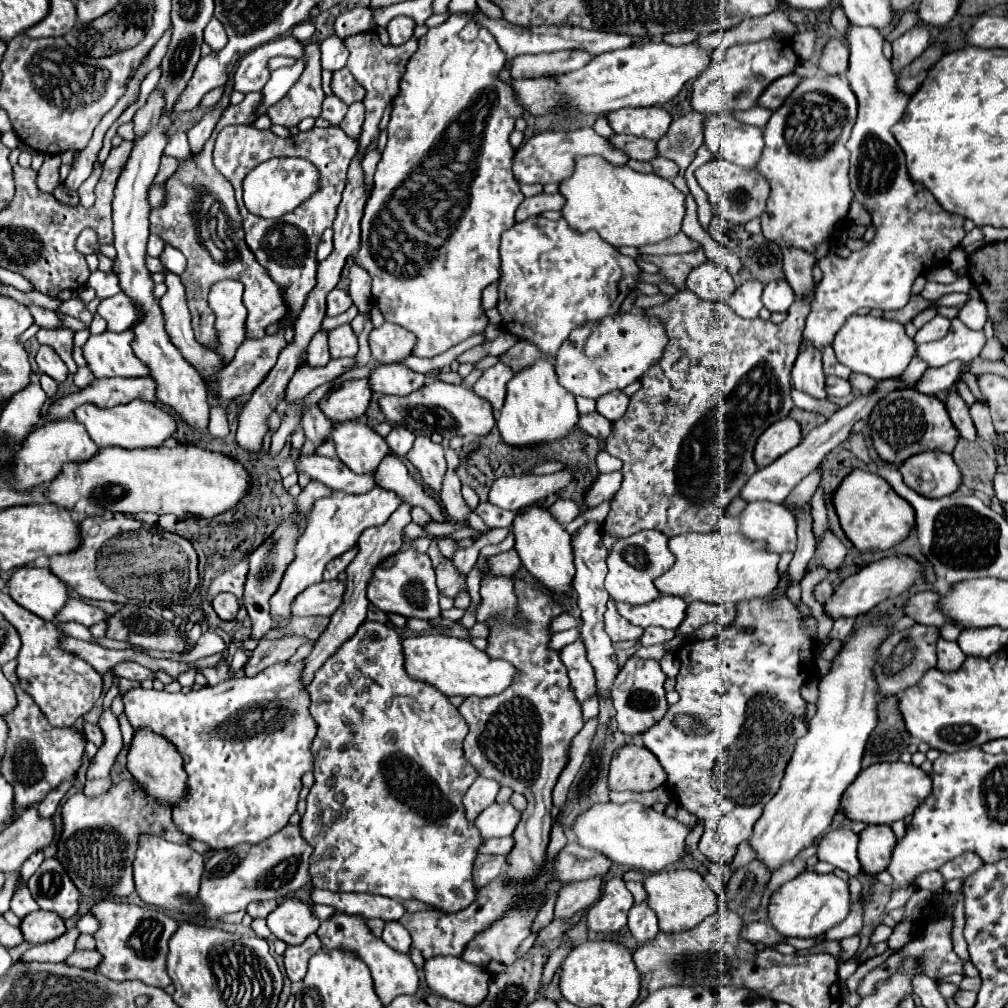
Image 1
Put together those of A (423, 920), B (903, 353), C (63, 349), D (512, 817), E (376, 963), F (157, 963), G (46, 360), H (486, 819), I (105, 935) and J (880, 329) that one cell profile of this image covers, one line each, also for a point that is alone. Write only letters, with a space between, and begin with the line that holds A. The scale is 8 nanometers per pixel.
A
B J
C
D H
E
F I
G

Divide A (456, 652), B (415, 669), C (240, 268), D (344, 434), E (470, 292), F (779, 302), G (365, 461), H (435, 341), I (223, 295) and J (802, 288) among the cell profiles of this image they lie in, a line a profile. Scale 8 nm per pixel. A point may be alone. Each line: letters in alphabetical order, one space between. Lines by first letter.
A B
C
D G
E H
F
I
J

